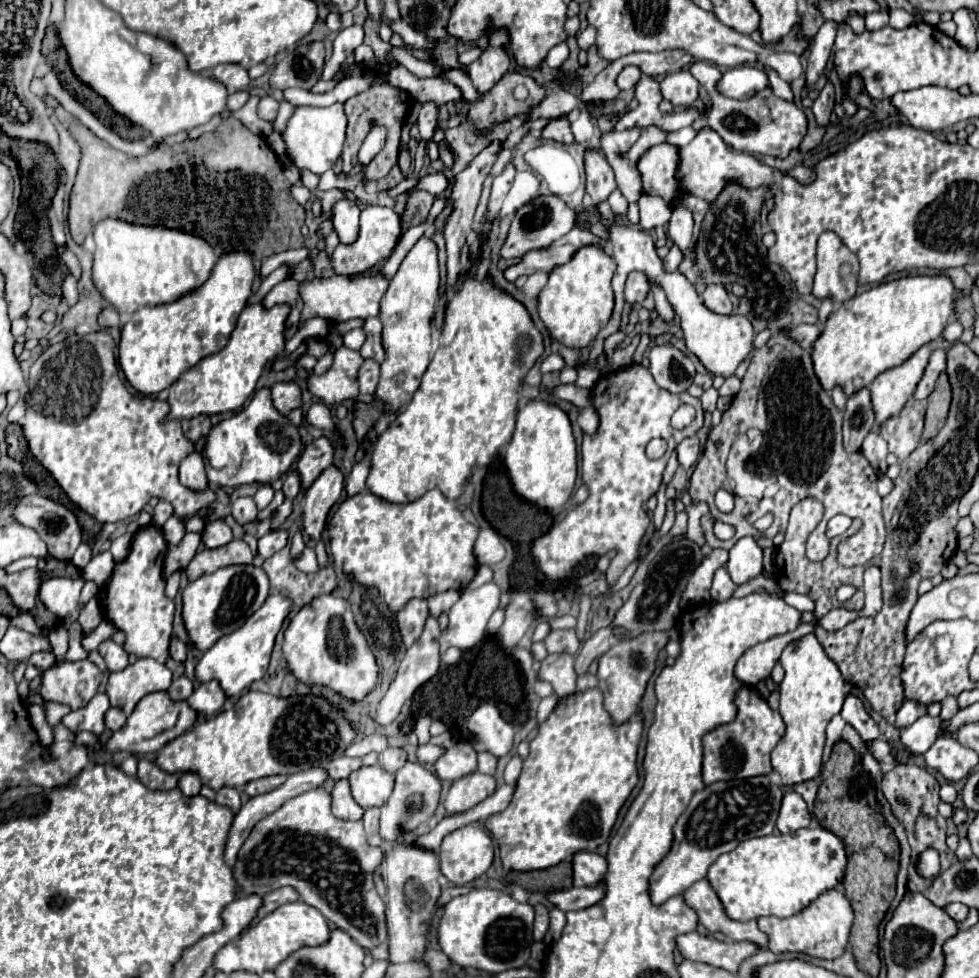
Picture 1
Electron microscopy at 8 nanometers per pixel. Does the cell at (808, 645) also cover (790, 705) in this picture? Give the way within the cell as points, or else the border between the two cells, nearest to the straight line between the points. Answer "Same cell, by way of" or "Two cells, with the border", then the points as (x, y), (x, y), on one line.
Same cell, by way of (791, 692), (789, 704)

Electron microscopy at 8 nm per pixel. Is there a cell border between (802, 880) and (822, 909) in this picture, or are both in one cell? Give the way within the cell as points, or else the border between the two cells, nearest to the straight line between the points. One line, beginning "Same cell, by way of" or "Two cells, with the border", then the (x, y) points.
Two cells, with the border (780, 918), (789, 918), (789, 916), (803, 912), (807, 906), (818, 900), (819, 896), (823, 895), (823, 892), (831, 891), (833, 888), (842, 888)

